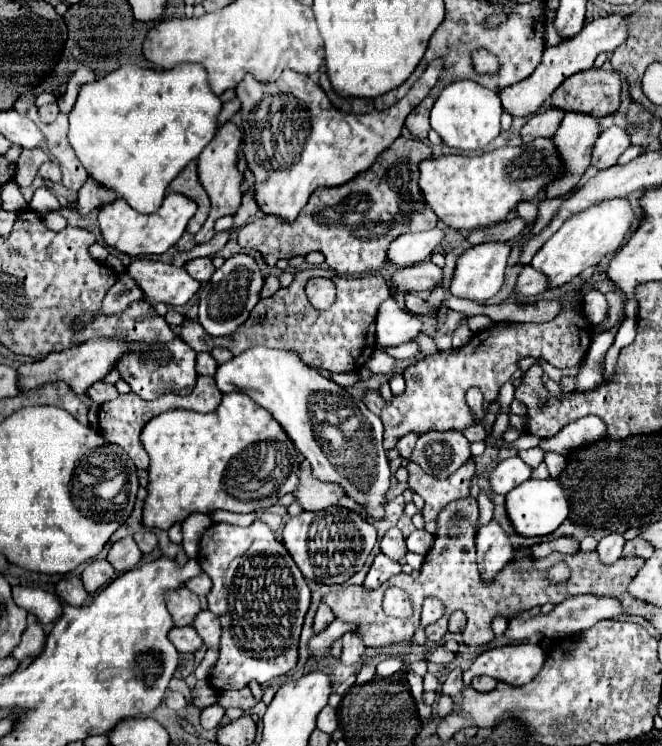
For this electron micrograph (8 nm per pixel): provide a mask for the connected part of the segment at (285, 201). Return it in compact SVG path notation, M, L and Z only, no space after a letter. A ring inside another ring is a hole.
M434 59L428 63L424 75L414 83L414 87L408 91L404 99L394 103L388 109L374 109L364 115L354 115L354 113L344 113L338 111L328 103L326 93L322 87L310 79L308 75L296 73L296 71L282 71L280 79L274 83L260 83L252 75L246 75L238 87L238 99L242 101L242 127L244 127L244 153L248 161L248 169L256 177L256 201L258 207L266 215L278 215L286 221L294 221L298 213L304 209L308 203L308 197L314 193L316 187L336 187L346 181L350 181L356 173L366 171L376 157L394 143L396 137L400 137L400 131L404 127L404 121L408 113L422 103L422 99L430 93L434 83L438 81L442 73L444 59Z

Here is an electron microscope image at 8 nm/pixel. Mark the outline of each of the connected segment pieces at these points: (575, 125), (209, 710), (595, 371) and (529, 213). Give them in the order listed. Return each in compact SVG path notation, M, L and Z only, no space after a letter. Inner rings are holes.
M566 113L560 129L552 137L564 165L568 167L568 175L564 175L558 183L550 183L546 193L548 197L558 197L568 193L572 187L578 185L582 173L590 165L592 159L592 147L600 135L600 117L596 115L584 115L584 113Z
M214 703L214 705L210 705L210 707L204 707L204 709L202 709L200 723L202 723L202 727L204 727L204 729L214 729L214 727L218 727L218 725L220 725L222 717L224 717L224 709L222 709L218 703Z
M600 333L594 337L592 347L586 355L584 365L580 367L580 373L574 375L576 379L576 389L574 393L584 393L584 391L594 391L596 387L600 387L600 383L604 383L604 375L602 375L602 361L606 357L606 351L610 349L614 341L612 333Z
M520 203L516 211L518 211L518 215L520 215L522 219L526 219L526 221L528 221L528 227L524 229L524 233L528 233L528 229L532 227L532 223L536 221L536 215L538 215L538 205L534 205L534 203Z

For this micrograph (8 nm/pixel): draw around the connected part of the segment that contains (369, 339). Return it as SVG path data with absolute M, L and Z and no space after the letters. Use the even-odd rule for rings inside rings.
M320 267L302 269L296 271L292 285L278 289L268 299L260 299L258 305L250 311L250 317L238 327L236 333L226 337L208 337L208 333L202 329L198 321L184 317L180 325L180 339L184 339L184 343L188 343L196 353L208 351L208 341L212 345L230 349L234 355L240 355L242 351L254 345L290 349L290 351L298 351L306 363L318 369L326 369L332 373L354 373L360 367L364 367L364 363L372 357L376 349L376 335L374 335L376 313L380 303L386 301L388 297L390 297L390 287L382 279L382 275L340 277ZM312 277L330 277L338 289L336 303L326 311L312 307L312 303L304 293L306 281Z

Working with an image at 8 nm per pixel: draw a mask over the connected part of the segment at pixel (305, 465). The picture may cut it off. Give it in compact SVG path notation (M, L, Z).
M304 459L300 463L300 485L294 491L296 501L306 511L320 511L330 505L336 505L340 499L348 497L342 487L336 487L336 483L322 483L312 475L310 463Z

